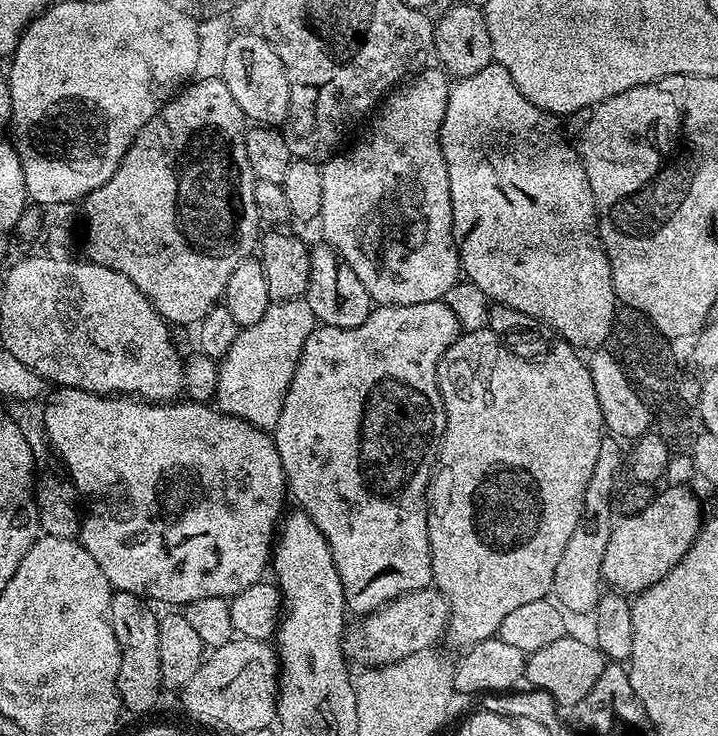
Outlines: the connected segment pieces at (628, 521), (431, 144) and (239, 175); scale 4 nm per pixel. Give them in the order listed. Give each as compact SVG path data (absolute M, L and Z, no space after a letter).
M685 485L665 487L665 492L657 491L646 510L638 510L638 514L620 516L610 530L610 542L606 542L606 554L602 554L603 583L609 589L621 594L639 594L646 591L654 582L666 578L678 562L690 550L700 532L702 515L700 516L700 500L691 492L692 488Z
M429 66L423 72L417 72L411 78L405 79L403 83L393 87L383 97L378 111L371 117L371 120L373 120L372 125L368 128L368 133L349 152L341 151L339 154L329 156L327 160L323 161L320 169L320 173L322 174L322 210L320 211L319 219L321 221L324 220L324 232L328 235L325 236L327 243L333 245L340 259L350 266L350 270L354 270L354 274L360 276L362 286L366 286L370 298L380 306L385 304L414 306L418 302L443 300L446 290L450 290L450 286L457 284L462 276L460 250L456 233L452 230L450 178L446 170L444 155L440 149L440 131L442 130L442 118L446 114L449 87L450 77L439 66Z
M219 78L198 80L189 83L187 87L177 92L172 99L167 100L161 106L158 114L154 114L154 118L150 118L150 122L146 122L146 126L142 126L138 138L134 138L130 150L126 150L126 154L122 158L118 170L114 170L110 182L98 186L98 190L91 192L82 201L82 232L84 228L84 248L88 251L87 259L91 263L106 266L110 270L120 272L126 278L130 278L130 282L134 282L134 286L138 286L138 290L142 290L142 294L146 294L146 298L152 303L157 314L172 326L176 326L176 324L199 325L200 320L206 318L208 311L221 303L230 273L238 266L238 262L246 259L251 253L248 252L251 248L253 251L257 247L258 237L262 232L258 206L254 206L254 186L257 179L252 174L250 158L246 154L246 138L244 137L246 117L242 114L238 102L234 102L230 90L226 90L223 80Z

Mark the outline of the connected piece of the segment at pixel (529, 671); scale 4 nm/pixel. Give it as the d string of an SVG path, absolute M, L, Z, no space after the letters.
M565 634L562 638L542 646L542 650L527 653L524 662L523 683L529 684L529 689L543 694L553 705L571 710L576 707L590 690L594 690L594 682L602 675L606 658L600 653L595 643L579 640L572 634Z

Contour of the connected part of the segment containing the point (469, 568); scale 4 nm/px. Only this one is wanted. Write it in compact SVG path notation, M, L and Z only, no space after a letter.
M489 327L473 332L464 332L442 354L436 367L436 381L440 387L440 397L444 403L444 439L440 442L438 463L428 482L428 533L432 551L432 584L436 591L443 592L448 600L448 626L446 640L459 650L491 640L499 633L502 618L511 614L517 606L526 602L538 602L551 593L554 570L566 551L566 542L574 534L574 526L582 522L584 495L590 474L594 474L594 462L598 459L598 446L606 436L602 410L591 381L590 370L585 357L567 342L556 342L544 355L535 360L514 354Z

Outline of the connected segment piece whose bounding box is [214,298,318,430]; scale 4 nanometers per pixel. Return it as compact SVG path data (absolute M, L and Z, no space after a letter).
M301 298L270 304L258 322L241 329L234 345L217 365L214 400L220 411L240 417L258 428L273 429L306 338L317 324L308 301Z

